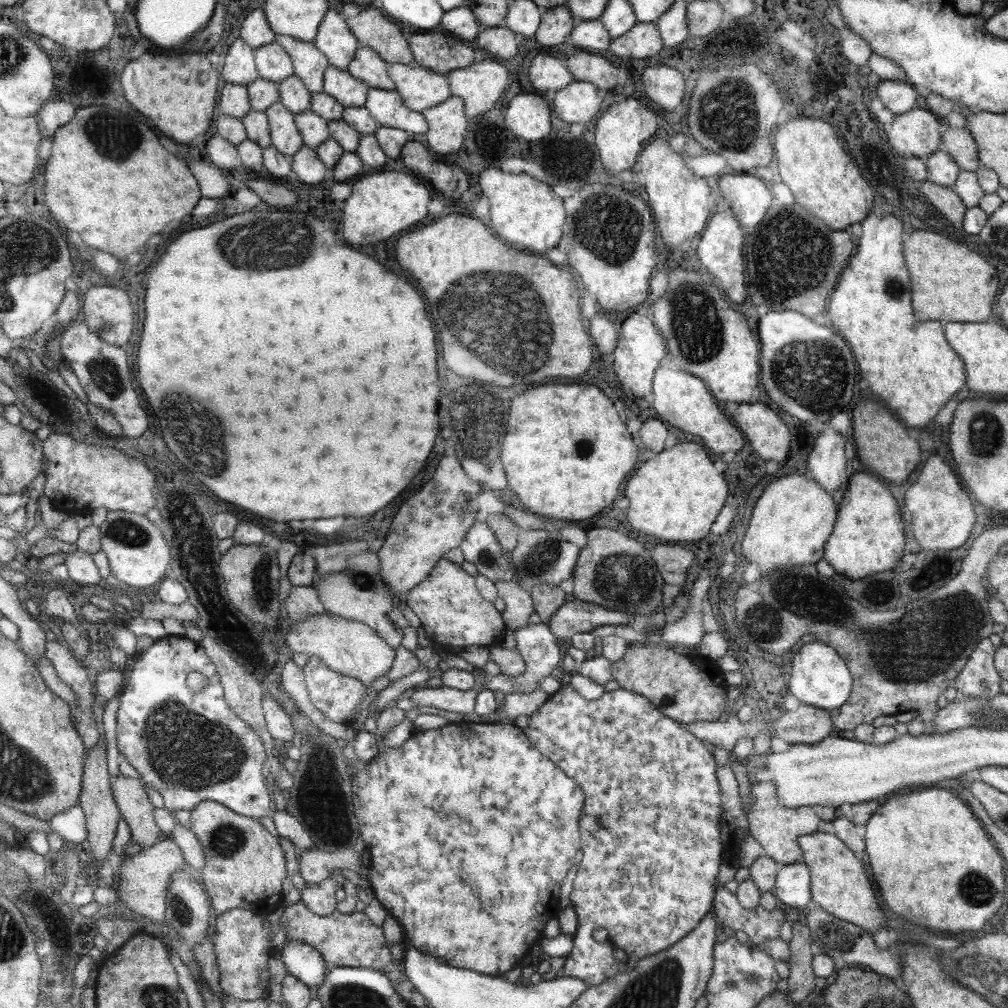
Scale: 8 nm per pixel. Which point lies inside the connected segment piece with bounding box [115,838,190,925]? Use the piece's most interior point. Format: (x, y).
(146, 877)

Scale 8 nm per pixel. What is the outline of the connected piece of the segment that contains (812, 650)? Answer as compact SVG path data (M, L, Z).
M812 642L802 646L800 652L794 656L794 670L787 684L787 690L792 692L801 703L824 710L839 709L851 697L853 688L854 676L846 660L838 656L834 648L822 642Z

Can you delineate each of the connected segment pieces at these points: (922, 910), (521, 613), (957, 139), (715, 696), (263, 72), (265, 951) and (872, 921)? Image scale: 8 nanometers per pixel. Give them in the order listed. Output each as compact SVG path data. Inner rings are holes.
M940 786L920 788L918 790L910 790L909 792L901 792L892 795L884 805L880 805L870 820L865 824L868 830L868 856L870 856L870 868L872 868L872 876L876 878L876 886L880 890L880 896L884 898L884 904L894 912L904 916L906 920L920 924L920 926L928 926L928 928L936 928L936 930L948 930L948 932L976 932L982 930L982 926L994 916L994 912L1002 906L1004 902L1004 890L1006 890L1006 874L1004 874L1004 860L1000 858L1000 852L994 848L994 844L990 842L988 834L982 830L980 820L970 812L970 808L958 800L954 796L954 792L948 790L940 790Z
M502 580L495 584L498 595L504 600L504 619L510 630L529 625L530 616L535 613L533 598L529 590L522 589L517 582Z
M949 128L944 132L942 150L954 158L960 170L975 172L982 166L979 156L979 144L966 128Z
M663 641L659 644L635 644L631 643L625 656L612 663L612 680L615 680L624 690L636 691L651 699L651 702L662 711L667 718L684 725L707 721L717 722L726 708L726 684L722 680L722 672L706 660L700 664L702 658L697 653L682 656Z
M278 42L254 49L254 60L260 78L278 84L288 76L294 75L294 66L290 55Z
M232 909L217 916L214 930L216 964L220 972L219 984L224 995L238 1000L266 997L268 990L268 960L270 960L271 927L266 928L261 916L248 909Z
M827 830L816 831L799 837L803 847L804 862L812 870L812 900L840 920L855 924L875 934L880 926L886 926L884 912L876 902L872 884L866 876L866 868L852 850L837 835Z

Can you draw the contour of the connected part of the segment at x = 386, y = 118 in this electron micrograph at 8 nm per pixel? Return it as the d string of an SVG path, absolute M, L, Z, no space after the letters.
M370 88L366 108L380 123L380 126L399 129L412 136L426 134L430 129L430 124L424 115L408 108L396 89Z

